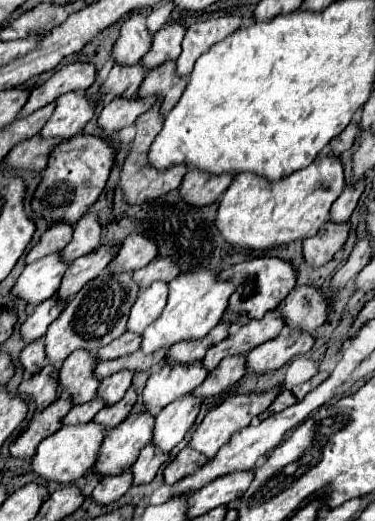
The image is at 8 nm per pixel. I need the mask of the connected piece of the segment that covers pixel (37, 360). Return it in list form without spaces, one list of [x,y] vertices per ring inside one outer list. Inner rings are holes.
[[[37,340],[37,342],[27,344],[23,348],[23,352],[21,352],[21,364],[25,366],[27,372],[37,372],[39,368],[43,368],[47,364],[45,342],[43,340]]]

